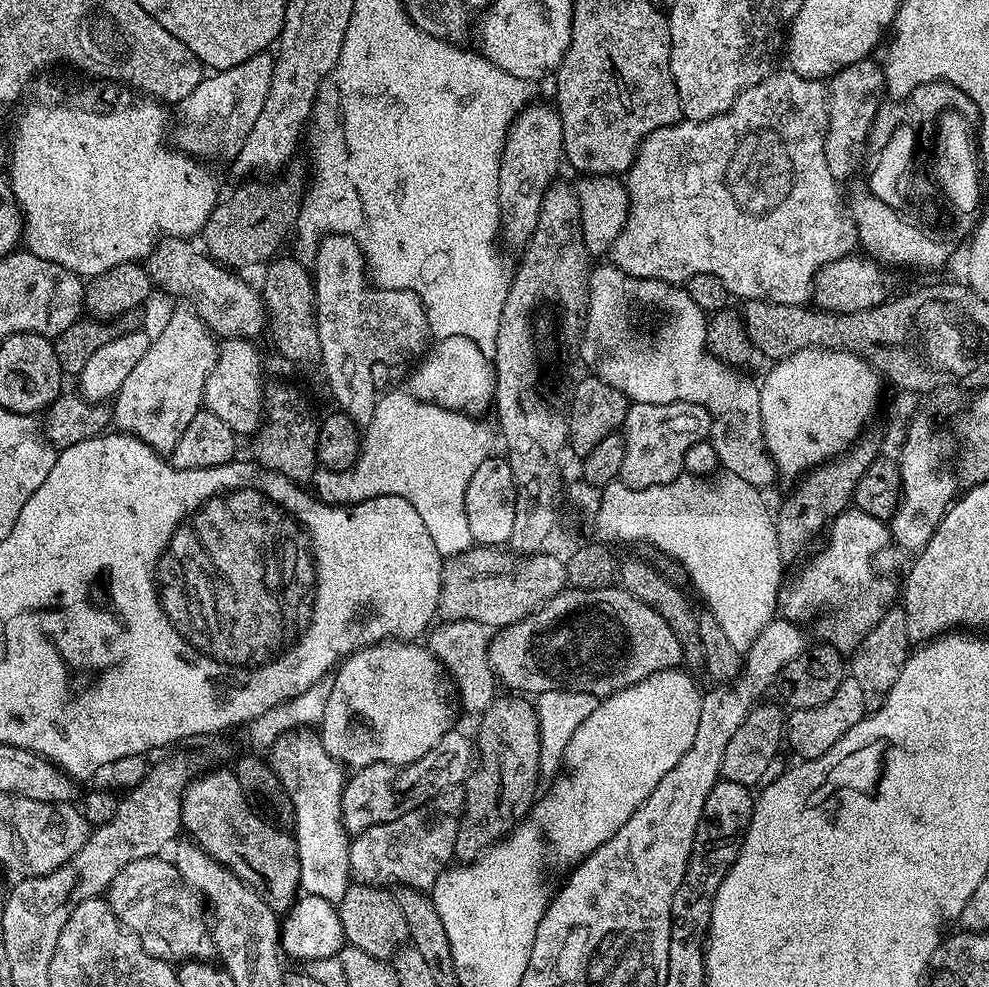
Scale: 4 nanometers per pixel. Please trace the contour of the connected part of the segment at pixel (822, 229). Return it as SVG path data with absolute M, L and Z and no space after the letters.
M791 70L773 71L762 82L750 86L740 93L732 108L721 116L709 120L686 120L659 128L651 132L636 151L636 160L628 167L626 187L628 190L628 217L622 234L614 242L610 253L611 263L623 270L627 276L665 280L667 284L683 285L694 274L714 274L722 278L726 290L733 297L745 300L768 300L771 304L807 305L812 299L812 283L816 271L843 256L857 251L856 224L851 215L840 205L838 181L826 167L823 142L828 129L828 94L825 85L818 80L807 80Z

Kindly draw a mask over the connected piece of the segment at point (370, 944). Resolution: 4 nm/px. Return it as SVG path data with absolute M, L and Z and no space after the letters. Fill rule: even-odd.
M353 883L338 901L338 911L345 941L351 947L366 950L366 954L387 962L405 947L408 940L406 918L402 918L396 897L387 887Z

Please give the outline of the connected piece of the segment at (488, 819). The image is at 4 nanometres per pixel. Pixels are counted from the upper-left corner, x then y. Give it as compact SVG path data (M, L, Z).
M504 694L497 695L492 704L479 717L480 729L474 735L474 748L478 753L478 766L473 767L462 785L464 812L460 816L455 859L460 862L477 860L493 844L504 839L521 818L527 817L536 792L536 779L541 779L540 727L533 701L528 698L511 700Z

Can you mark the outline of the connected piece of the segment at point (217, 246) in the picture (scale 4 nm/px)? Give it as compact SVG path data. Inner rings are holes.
M287 172L276 178L281 180L273 184L259 184L256 181L259 179L249 179L217 203L204 223L202 233L203 247L217 264L229 270L244 270L240 268L252 268L255 264L264 266L281 251L279 248L283 246L284 239L293 235L306 191L305 177L303 180L298 173Z

